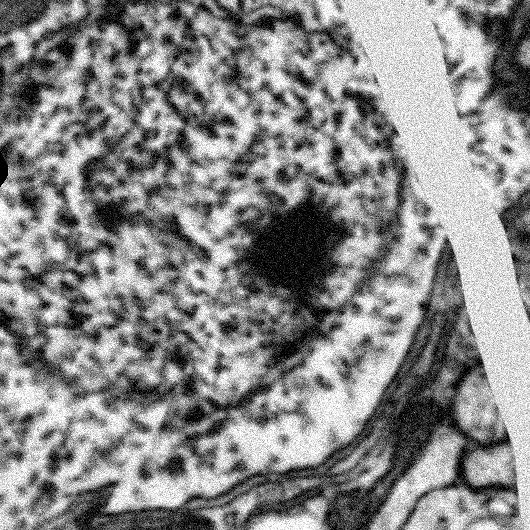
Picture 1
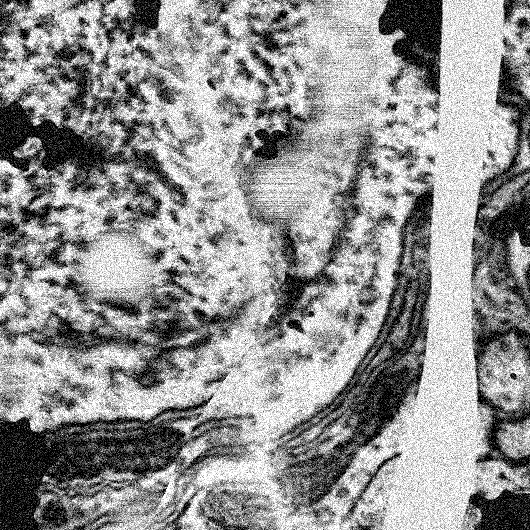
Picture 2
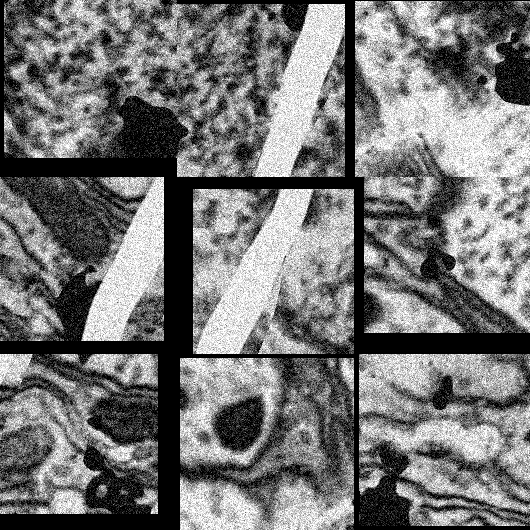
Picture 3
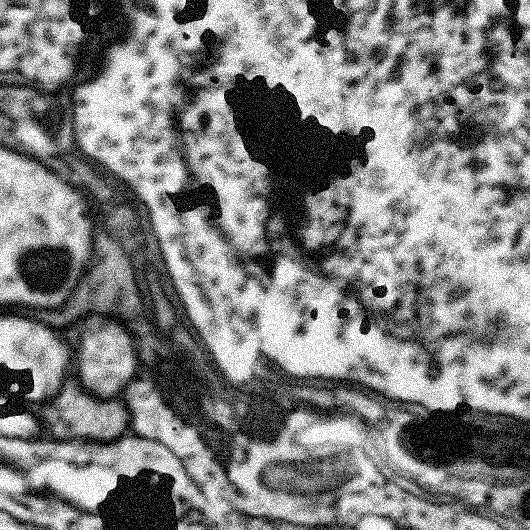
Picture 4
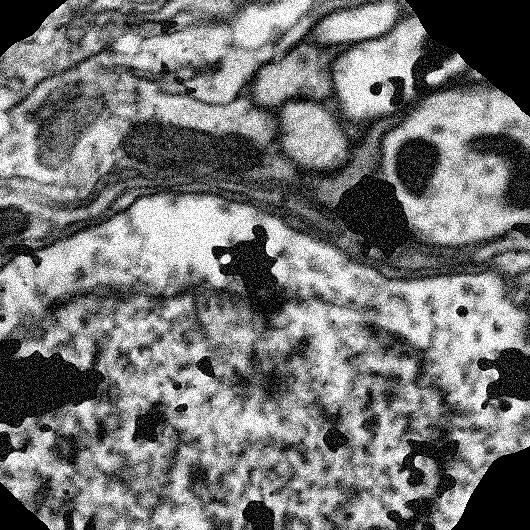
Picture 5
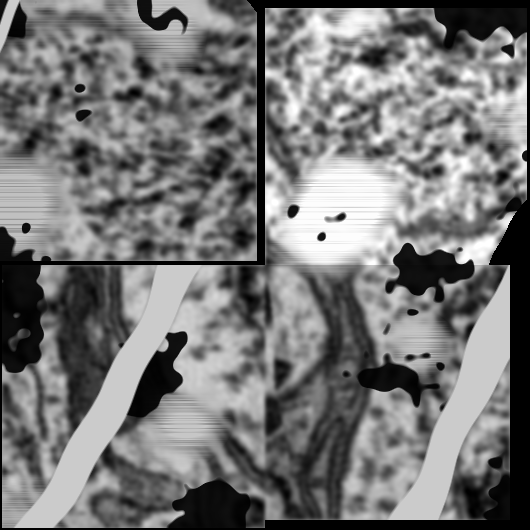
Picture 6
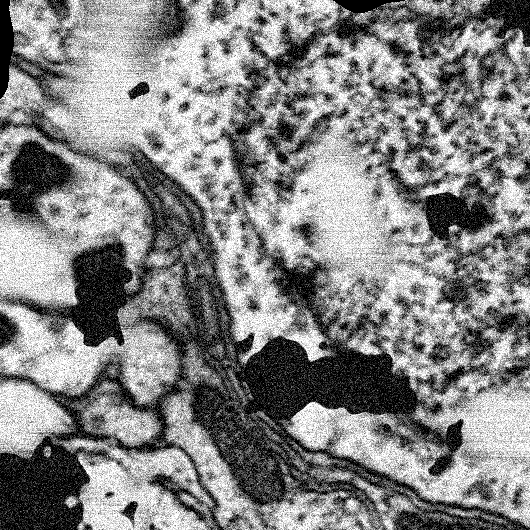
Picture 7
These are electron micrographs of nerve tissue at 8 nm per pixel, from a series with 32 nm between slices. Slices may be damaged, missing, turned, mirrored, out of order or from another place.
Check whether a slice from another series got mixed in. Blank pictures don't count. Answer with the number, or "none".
none

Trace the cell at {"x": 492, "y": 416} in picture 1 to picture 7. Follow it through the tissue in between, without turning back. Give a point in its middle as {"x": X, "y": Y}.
{"x": 152, "y": 362}

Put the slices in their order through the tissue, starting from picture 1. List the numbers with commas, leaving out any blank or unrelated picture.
1, 2, 4, 6, 3, 5, 7

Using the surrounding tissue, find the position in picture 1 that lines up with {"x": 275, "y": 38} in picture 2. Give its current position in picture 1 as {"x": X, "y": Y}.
{"x": 307, "y": 74}

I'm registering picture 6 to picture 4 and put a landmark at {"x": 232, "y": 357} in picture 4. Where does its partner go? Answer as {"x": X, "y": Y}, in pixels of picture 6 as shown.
{"x": 133, "y": 295}

